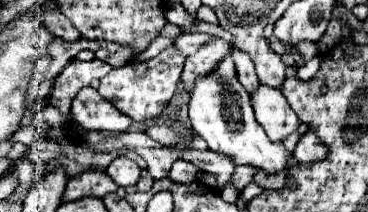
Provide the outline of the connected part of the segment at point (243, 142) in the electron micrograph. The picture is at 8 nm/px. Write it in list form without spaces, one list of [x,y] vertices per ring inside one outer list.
[[[231,57],[221,59],[219,67],[209,75],[199,75],[189,91],[189,121],[193,131],[201,135],[209,149],[233,157],[237,165],[253,165],[267,173],[277,173],[287,167],[289,157],[283,143],[271,143],[263,127],[255,119],[251,95],[237,79],[235,63]]]

